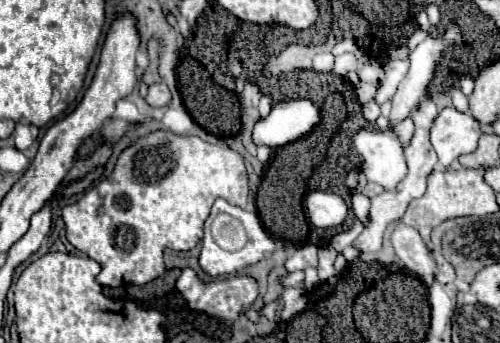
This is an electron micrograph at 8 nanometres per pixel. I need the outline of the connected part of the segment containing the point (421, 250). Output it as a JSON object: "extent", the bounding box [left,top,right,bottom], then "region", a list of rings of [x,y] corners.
{"extent":[392,223,436,285],"region":[[[398,223],[392,231],[392,243],[398,241],[398,247],[394,247],[400,263],[404,269],[416,277],[420,277],[426,285],[430,285],[432,275],[436,273],[436,263],[428,255],[428,247],[422,241],[420,233],[404,223]]]}

